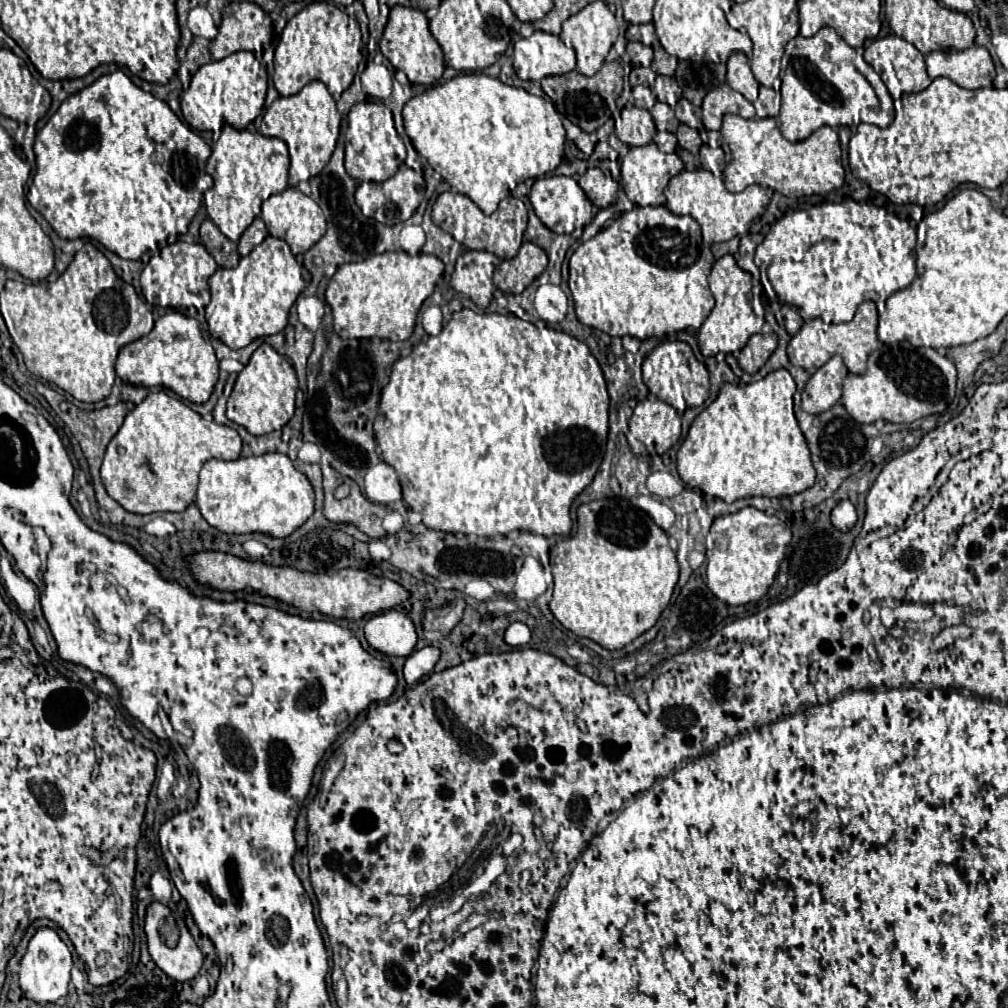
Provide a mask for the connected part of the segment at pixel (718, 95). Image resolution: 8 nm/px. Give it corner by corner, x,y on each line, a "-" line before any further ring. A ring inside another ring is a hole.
721,83
707,93
701,109
703,109
705,129
713,129
713,131
721,129
721,119
727,113
741,115
743,119
755,117
753,103
749,103
741,93
735,93
727,83

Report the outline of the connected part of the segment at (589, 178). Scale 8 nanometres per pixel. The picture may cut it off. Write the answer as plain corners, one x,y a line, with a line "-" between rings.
587,169
579,179
577,183
581,185
581,189
587,193
587,197
591,199
593,205
605,209
609,205
613,205
617,201
617,181
613,181
609,177
609,173
605,173
603,169

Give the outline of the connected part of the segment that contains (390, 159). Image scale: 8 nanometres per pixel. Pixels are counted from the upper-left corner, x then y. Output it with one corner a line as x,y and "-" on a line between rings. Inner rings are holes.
363,101
351,107
345,133
345,169
355,181
387,181
406,158
402,137
395,129
392,112
383,103

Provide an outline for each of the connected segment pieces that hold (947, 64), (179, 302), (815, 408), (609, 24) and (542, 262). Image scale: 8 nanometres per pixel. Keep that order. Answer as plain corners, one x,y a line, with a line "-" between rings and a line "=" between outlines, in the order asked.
979,45
965,51
931,51
925,55
925,63
931,79
947,77
965,89
991,87
995,79
993,59
=
175,243
161,249
159,255
151,257
147,267
141,273
141,291
151,305
159,307
173,307
173,309
187,309
195,307
205,309
209,303
209,277
215,273
217,263
207,253
201,243
=
839,355
831,357
823,367
819,367
801,393
803,409
811,415
831,409
841,399
841,383
845,373
847,369
=
593,1
593,3
589,3
585,9
581,9
581,11
575,13
575,15
569,17
569,19
563,23
561,40
565,45
575,49
576,70
579,71
579,73
583,73
583,75
587,75
587,77
591,77
591,75
595,75
595,73
601,69
601,65
603,65
603,61
605,61
605,57
607,57
611,45
613,45
615,39
618,38
619,29
617,21
615,21
615,15
609,11
609,7
607,7
603,1
=
525,241
513,259
505,259
493,275
493,283
503,293
523,293
547,269
547,255
539,245

